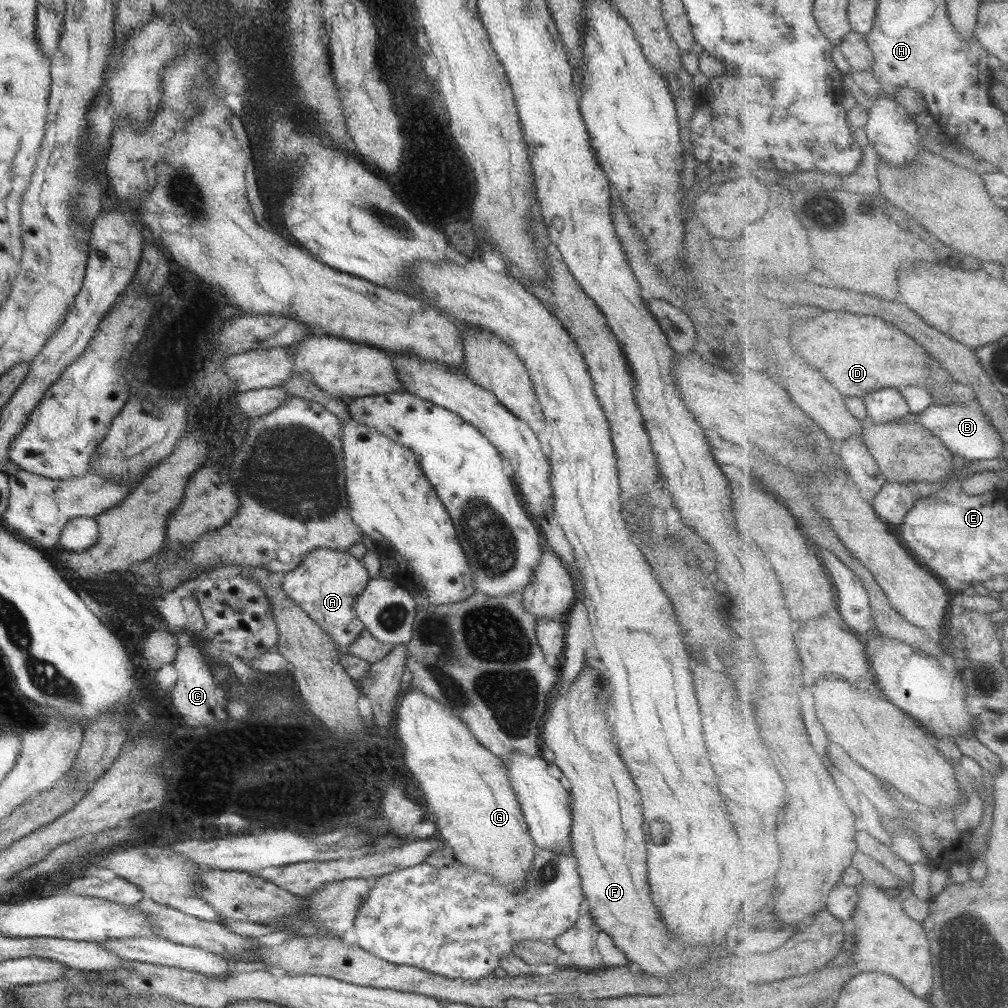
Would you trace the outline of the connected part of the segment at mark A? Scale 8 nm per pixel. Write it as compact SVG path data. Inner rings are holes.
M331 548L311 550L292 572L284 573L282 590L306 613L344 653L365 629L353 604L364 592L370 574L362 559L348 551Z

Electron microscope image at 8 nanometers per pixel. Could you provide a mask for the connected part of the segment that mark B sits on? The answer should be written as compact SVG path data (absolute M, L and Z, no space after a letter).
M933 402L915 419L945 441L945 445L957 456L965 456L971 460L992 460L1000 457L1000 453L1003 452L1005 443L1002 433L994 426L994 421L979 402L949 402L946 405L937 405Z

